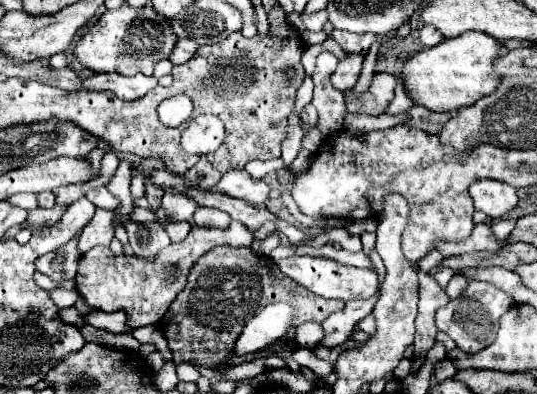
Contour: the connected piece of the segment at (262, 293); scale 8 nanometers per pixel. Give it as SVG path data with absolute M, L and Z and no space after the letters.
M222 245L210 249L196 261L188 275L188 285L178 293L176 301L172 303L170 311L164 315L158 327L164 333L170 351L174 353L174 357L180 357L180 361L196 363L200 367L240 363L248 361L250 357L232 355L228 347L234 347L234 341L238 339L248 317L252 317L258 309L266 307L268 303L276 301L290 303L296 309L298 315L294 323L322 323L330 313L344 309L342 301L322 299L312 291L298 287L298 283L294 283L292 279L274 273L272 267L264 261L264 257L258 257L248 249L234 249Z

